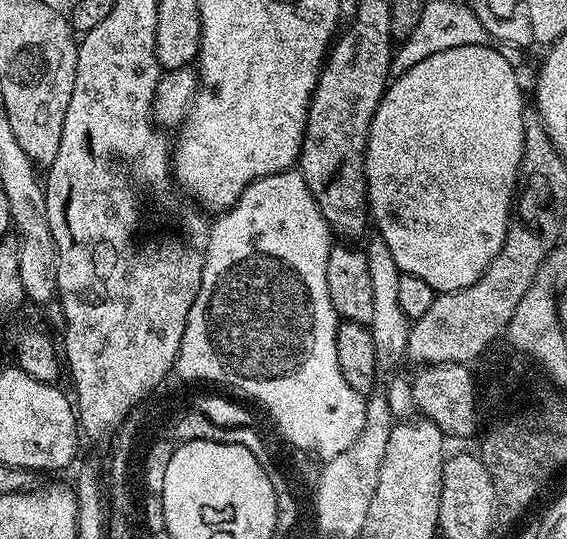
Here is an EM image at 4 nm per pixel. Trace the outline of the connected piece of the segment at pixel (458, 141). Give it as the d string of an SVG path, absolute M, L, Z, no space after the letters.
M476 44L446 49L444 52L426 57L408 72L393 78L380 98L380 104L377 105L372 118L364 154L364 176L368 182L368 209L371 222L380 230L377 231L379 238L386 241L401 272L422 277L422 281L426 281L426 285L430 285L438 293L457 291L466 289L466 285L474 285L474 281L478 281L478 277L488 268L498 249L502 249L502 241L508 232L508 221L512 218L514 210L514 196L518 191L526 126L524 95L520 92L520 79L516 75L517 68L512 67L495 46Z

